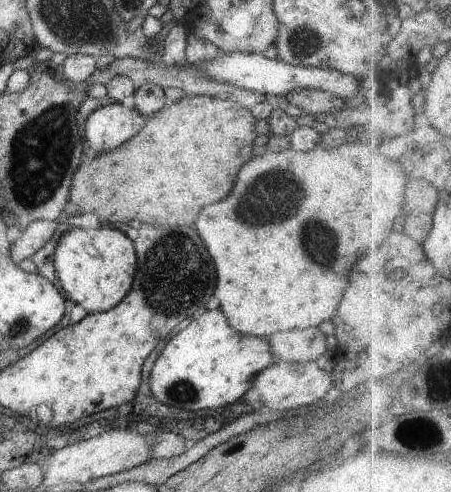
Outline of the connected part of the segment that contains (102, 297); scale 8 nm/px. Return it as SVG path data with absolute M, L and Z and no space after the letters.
M73 226L59 240L54 254L58 280L66 296L89 313L103 313L114 308L133 287L137 255L126 233L108 227L80 229Z

